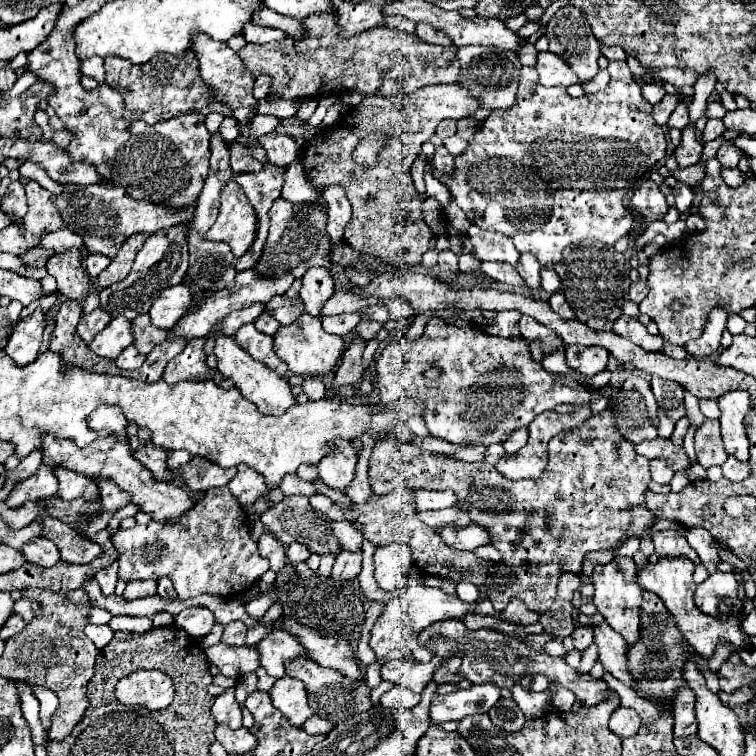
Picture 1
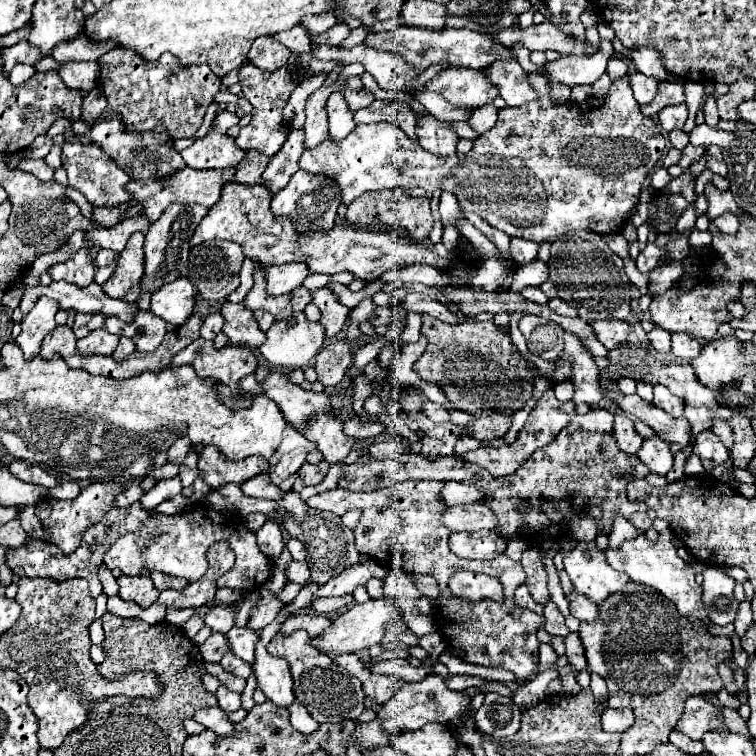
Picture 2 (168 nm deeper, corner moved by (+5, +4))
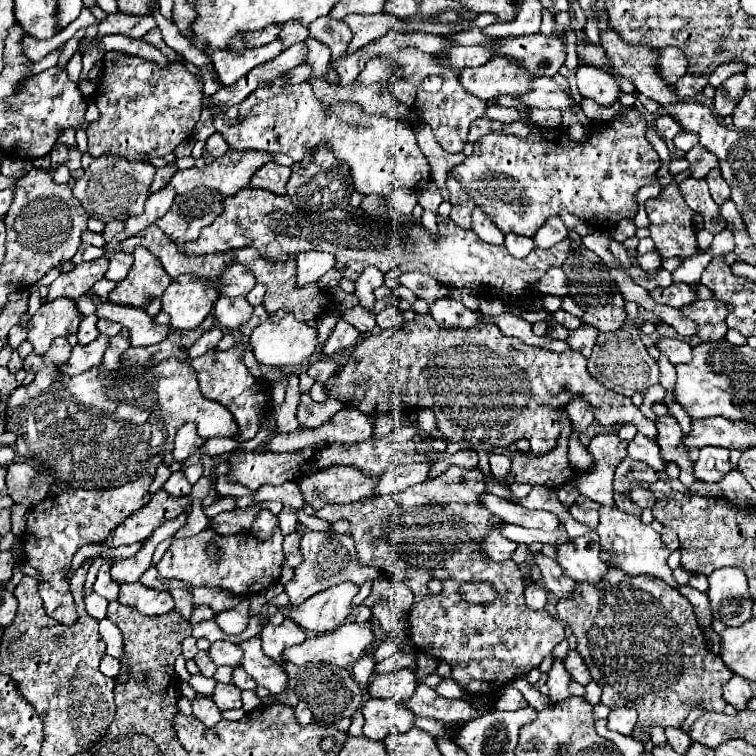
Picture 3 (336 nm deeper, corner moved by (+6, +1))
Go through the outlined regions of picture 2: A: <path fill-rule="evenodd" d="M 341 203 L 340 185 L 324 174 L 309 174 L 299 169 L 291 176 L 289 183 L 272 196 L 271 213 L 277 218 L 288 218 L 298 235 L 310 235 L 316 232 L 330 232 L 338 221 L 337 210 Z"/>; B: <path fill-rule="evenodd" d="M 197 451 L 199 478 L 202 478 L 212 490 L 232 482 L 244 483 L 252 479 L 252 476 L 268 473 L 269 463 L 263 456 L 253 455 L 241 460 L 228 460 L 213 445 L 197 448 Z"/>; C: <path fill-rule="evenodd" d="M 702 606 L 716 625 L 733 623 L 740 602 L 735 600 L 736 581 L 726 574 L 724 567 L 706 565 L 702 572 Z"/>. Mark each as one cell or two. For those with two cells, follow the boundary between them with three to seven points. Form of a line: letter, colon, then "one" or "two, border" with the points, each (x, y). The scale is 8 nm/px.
A: one
B: one
C: one

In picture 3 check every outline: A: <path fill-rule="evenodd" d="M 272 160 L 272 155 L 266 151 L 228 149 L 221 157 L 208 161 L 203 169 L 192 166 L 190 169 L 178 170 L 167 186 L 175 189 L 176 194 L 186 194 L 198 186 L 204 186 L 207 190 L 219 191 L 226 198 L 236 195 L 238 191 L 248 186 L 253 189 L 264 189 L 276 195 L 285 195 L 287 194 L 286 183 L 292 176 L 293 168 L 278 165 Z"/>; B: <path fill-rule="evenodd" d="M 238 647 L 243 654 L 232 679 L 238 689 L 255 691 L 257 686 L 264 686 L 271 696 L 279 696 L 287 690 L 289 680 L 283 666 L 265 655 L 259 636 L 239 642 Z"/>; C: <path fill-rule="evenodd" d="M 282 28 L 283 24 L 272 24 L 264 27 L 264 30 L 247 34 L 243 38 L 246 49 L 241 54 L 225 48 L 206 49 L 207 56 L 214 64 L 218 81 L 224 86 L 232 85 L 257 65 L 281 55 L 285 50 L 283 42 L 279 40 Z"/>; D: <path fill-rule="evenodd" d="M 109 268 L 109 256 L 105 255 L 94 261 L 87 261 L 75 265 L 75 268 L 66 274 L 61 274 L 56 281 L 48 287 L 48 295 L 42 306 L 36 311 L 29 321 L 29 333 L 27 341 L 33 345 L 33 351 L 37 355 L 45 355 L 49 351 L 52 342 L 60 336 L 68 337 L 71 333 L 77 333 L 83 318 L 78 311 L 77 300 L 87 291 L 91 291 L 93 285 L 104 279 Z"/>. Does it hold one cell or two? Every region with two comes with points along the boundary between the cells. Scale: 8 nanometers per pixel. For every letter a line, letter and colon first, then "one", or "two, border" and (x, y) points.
A: two, border (271, 162), (266, 162), (253, 173), (248, 183), (249, 185)
B: two, border (239, 664), (248, 675), (257, 685)
C: two, border (278, 40), (274, 39), (262, 46), (246, 49)
D: two, border (44, 301), (50, 301), (60, 296), (66, 296), (75, 301)

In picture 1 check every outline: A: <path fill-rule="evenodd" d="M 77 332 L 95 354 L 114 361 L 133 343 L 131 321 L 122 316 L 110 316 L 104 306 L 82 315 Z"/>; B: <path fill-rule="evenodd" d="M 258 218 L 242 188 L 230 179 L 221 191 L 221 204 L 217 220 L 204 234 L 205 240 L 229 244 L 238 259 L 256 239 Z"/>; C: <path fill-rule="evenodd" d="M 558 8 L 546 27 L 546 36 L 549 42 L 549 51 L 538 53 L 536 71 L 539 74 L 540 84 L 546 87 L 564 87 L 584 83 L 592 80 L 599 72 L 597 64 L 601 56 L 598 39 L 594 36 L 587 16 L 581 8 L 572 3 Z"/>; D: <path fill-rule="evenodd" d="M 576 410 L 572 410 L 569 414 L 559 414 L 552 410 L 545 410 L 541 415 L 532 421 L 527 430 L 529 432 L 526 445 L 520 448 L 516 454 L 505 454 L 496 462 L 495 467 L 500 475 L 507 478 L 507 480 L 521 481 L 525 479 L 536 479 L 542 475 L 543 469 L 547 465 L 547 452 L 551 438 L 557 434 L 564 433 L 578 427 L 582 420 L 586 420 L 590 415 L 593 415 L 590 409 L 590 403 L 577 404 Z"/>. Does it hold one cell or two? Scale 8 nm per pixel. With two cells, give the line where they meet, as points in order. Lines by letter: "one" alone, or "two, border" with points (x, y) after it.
A: two, border (113, 317), (100, 331), (89, 344)
B: one
C: two, border (548, 51), (559, 56), (579, 77), (581, 82)
D: one

